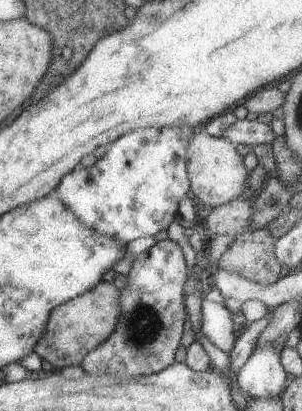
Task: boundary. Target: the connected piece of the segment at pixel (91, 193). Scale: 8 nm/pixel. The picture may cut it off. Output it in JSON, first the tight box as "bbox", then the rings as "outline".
{"bbox":[53,128,190,245],"outline":[[[144,128],[117,137],[106,153],[87,169],[78,165],[65,173],[53,194],[80,220],[85,228],[93,229],[100,236],[113,237],[122,245],[130,240],[151,236],[166,229],[176,215],[179,201],[190,195],[187,169],[185,168],[185,147],[189,137],[180,128]]]}

